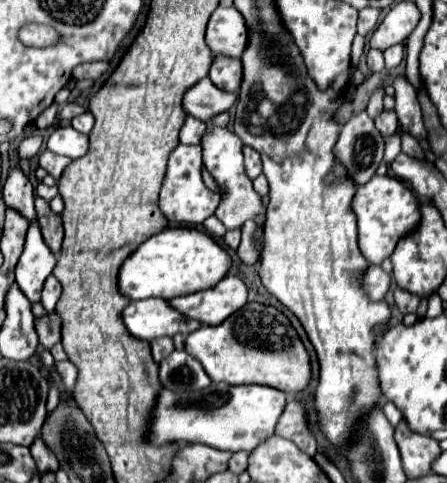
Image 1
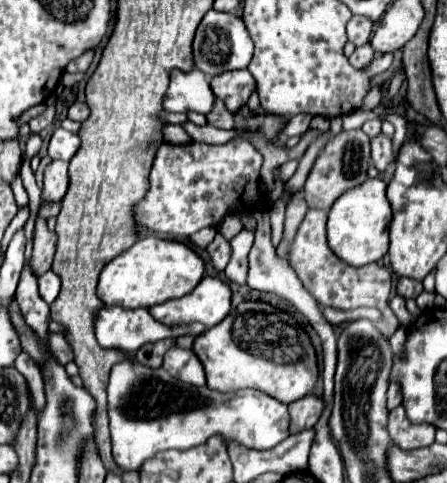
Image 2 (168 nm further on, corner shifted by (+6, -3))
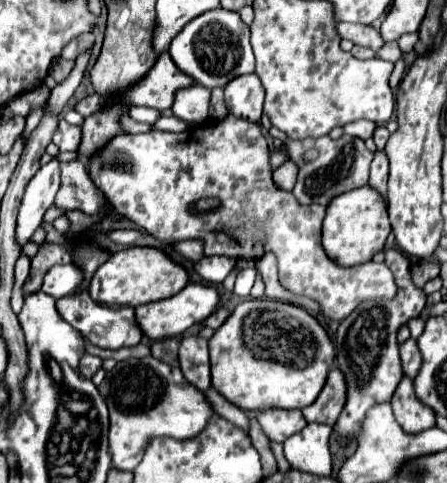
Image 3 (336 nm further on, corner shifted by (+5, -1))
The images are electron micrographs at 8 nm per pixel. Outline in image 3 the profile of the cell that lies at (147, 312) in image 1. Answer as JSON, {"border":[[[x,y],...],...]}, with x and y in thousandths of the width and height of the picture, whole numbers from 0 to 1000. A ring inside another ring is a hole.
{"border":[[[177,600],[159,613],[128,621],[128,646],[145,667],[154,667],[168,683],[177,683],[208,716],[235,725],[266,725],[280,716],[302,716],[315,708],[320,692],[311,692],[311,675],[302,675],[302,646],[298,638],[239,638],[199,617],[190,600]]]}

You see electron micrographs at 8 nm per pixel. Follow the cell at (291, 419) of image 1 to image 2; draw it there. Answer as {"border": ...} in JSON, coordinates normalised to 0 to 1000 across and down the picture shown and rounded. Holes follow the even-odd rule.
{"border":[[[689,816],[644,836],[644,853],[649,853],[649,899],[694,890],[720,853],[720,824],[711,824],[707,816]]]}

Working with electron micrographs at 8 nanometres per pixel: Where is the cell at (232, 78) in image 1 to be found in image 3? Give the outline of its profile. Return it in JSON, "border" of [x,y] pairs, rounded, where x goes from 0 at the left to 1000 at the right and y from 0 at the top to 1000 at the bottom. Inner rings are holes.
{"border":[[[553,153],[553,161],[526,161],[503,178],[508,224],[557,253],[579,253],[588,236],[593,182],[575,153]]]}

